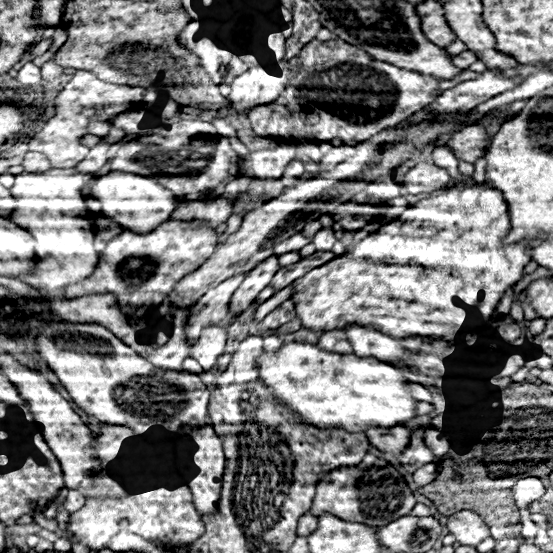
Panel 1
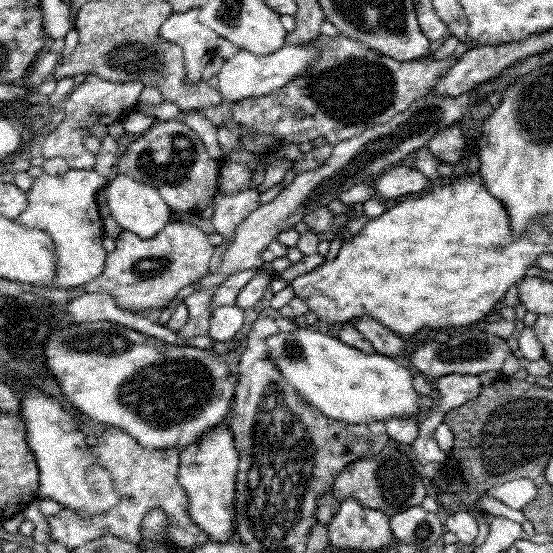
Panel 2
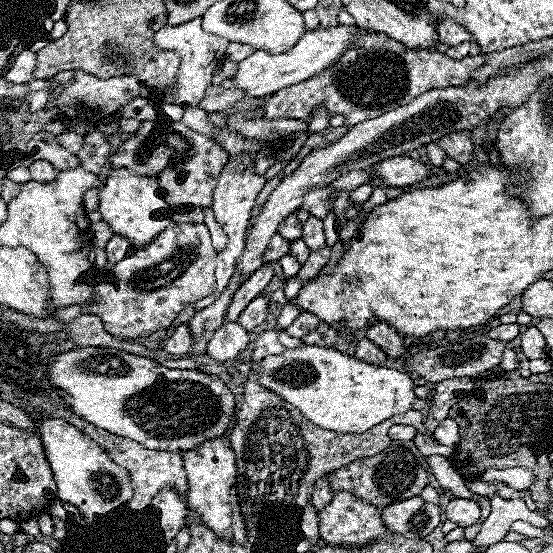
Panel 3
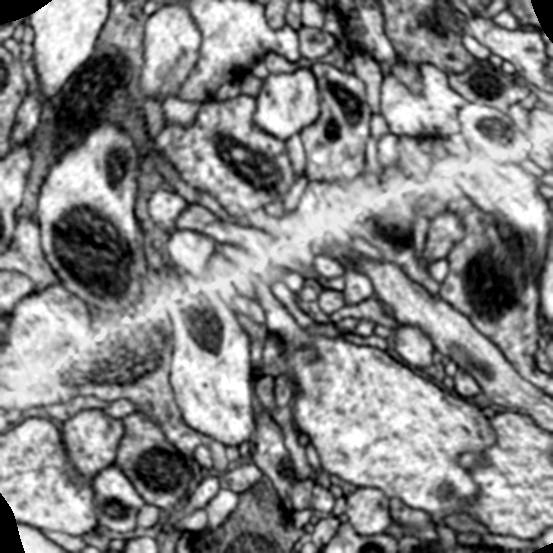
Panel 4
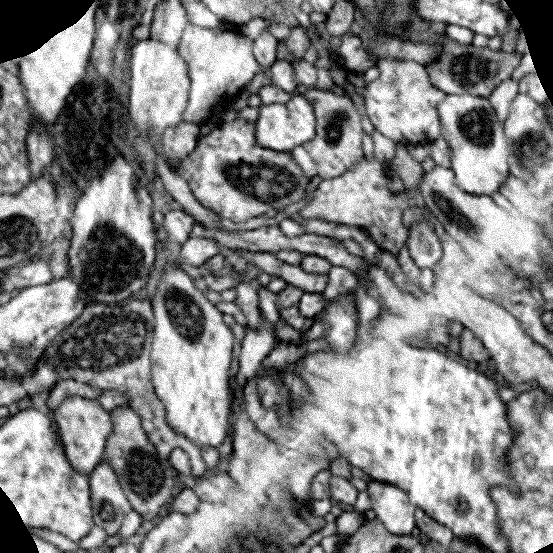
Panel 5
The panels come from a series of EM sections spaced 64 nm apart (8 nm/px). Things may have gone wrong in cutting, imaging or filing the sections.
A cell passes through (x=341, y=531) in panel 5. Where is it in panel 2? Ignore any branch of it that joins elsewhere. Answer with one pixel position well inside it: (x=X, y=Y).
(x=530, y=347)

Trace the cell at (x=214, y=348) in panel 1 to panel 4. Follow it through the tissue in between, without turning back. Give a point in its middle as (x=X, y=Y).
(x=188, y=251)

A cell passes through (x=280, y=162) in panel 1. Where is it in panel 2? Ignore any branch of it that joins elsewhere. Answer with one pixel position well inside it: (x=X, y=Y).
(x=233, y=178)

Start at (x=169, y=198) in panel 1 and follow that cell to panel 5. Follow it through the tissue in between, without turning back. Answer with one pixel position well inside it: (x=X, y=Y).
(x=281, y=127)

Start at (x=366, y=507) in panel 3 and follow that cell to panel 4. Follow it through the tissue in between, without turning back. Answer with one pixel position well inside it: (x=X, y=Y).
(x=91, y=434)

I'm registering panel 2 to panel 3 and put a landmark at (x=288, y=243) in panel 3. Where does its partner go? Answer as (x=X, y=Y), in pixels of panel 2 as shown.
(x=282, y=248)

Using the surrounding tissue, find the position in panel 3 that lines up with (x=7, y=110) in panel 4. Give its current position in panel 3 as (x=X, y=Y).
(x=3, y=434)

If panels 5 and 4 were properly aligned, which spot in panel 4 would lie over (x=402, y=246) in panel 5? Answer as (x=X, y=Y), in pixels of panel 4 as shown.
(x=418, y=237)

